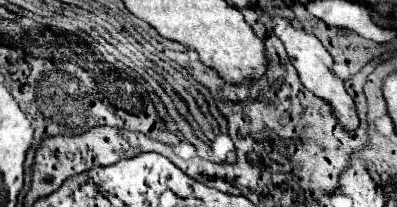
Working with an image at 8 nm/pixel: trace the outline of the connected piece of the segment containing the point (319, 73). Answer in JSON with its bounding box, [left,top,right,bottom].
[274,16,360,132]

